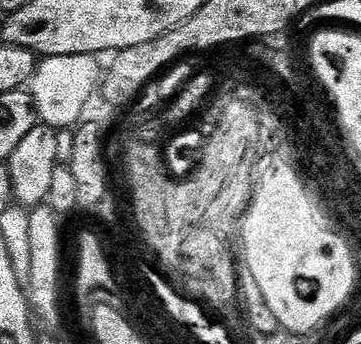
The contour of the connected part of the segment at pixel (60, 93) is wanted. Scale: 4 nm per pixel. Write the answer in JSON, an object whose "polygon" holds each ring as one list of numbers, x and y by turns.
{"polygon":[[69,54,68,56,45,56,36,63,29,91,35,103,35,113,39,115,42,123,60,130,70,129,84,119,83,111,86,110,91,95,94,92,96,95,101,84,101,64,99,68,97,61,95,56]]}

